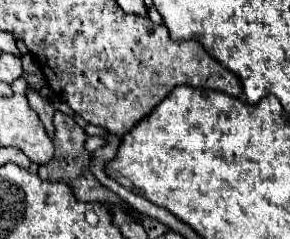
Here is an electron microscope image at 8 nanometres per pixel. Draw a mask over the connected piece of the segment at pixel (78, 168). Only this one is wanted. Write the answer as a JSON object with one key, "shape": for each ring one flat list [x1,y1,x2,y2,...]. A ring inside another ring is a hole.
{"shape":[[56,111,54,115,54,147,56,147,56,155,50,163,44,163,38,167,38,175,44,179,44,181,62,181,66,185,72,187,74,195,80,199,80,201,102,201,102,203,112,203,112,205,124,205,128,207,128,203,124,203,116,193,112,193,110,189,106,189,104,185,98,183,98,179,92,175,90,171,90,161,92,161,92,153,86,151,84,143,88,139,86,131,68,115]]}

